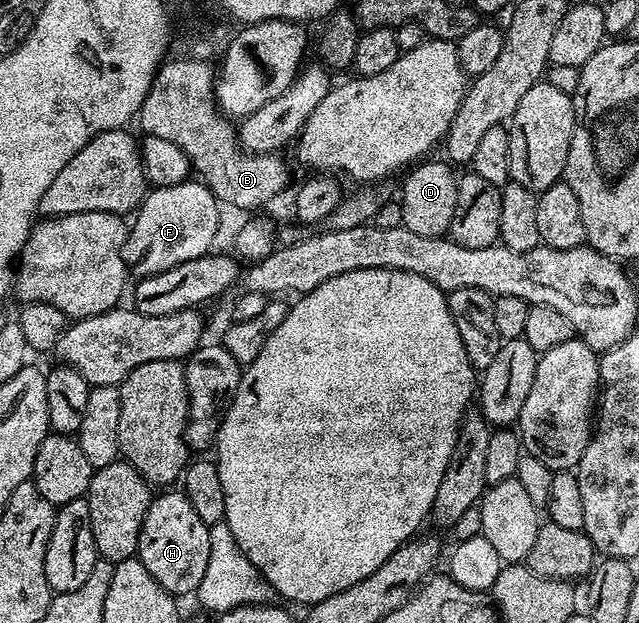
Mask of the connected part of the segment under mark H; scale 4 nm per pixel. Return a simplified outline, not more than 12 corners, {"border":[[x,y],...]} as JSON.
{"border":[[180,490],[143,517],[136,558],[170,595],[192,596],[210,527]]}

